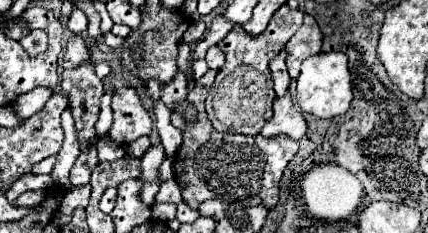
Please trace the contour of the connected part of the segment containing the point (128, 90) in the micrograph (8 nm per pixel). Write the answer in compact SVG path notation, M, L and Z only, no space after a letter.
M122 87L112 97L114 123L110 127L110 139L122 147L130 145L142 135L152 133L150 113L144 109L140 95L134 87Z

